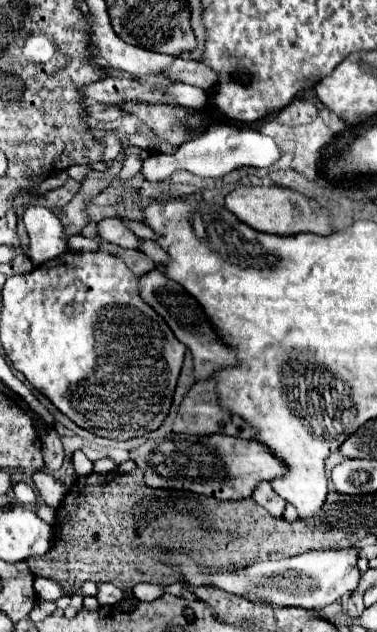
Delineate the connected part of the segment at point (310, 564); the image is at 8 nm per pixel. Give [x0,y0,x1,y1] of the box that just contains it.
[159,549,361,609]

